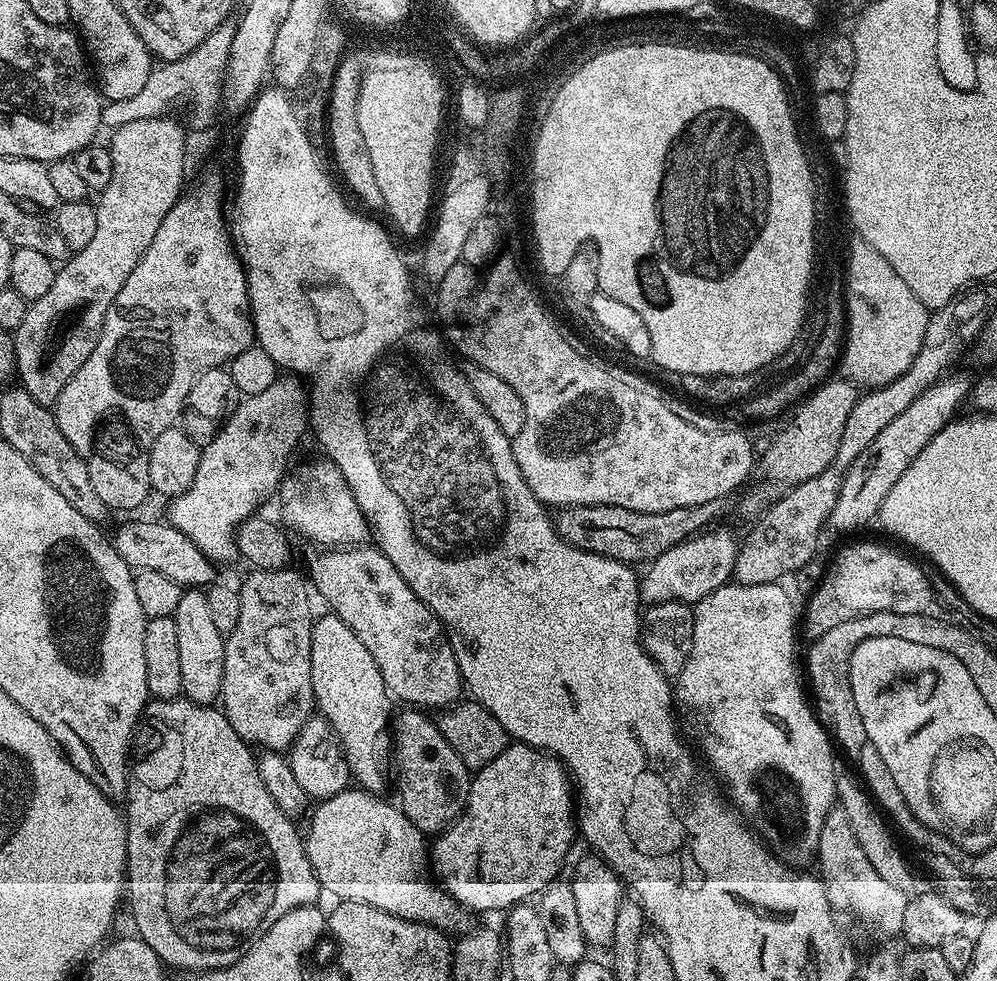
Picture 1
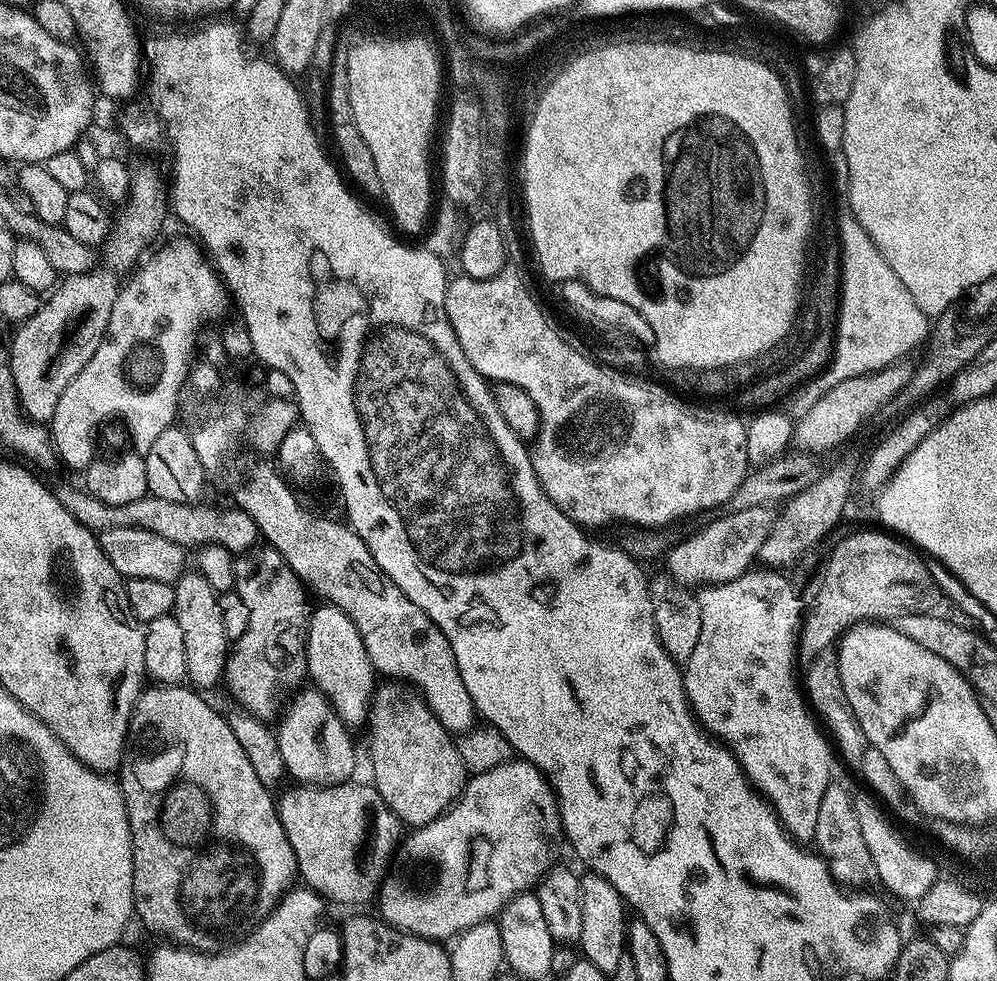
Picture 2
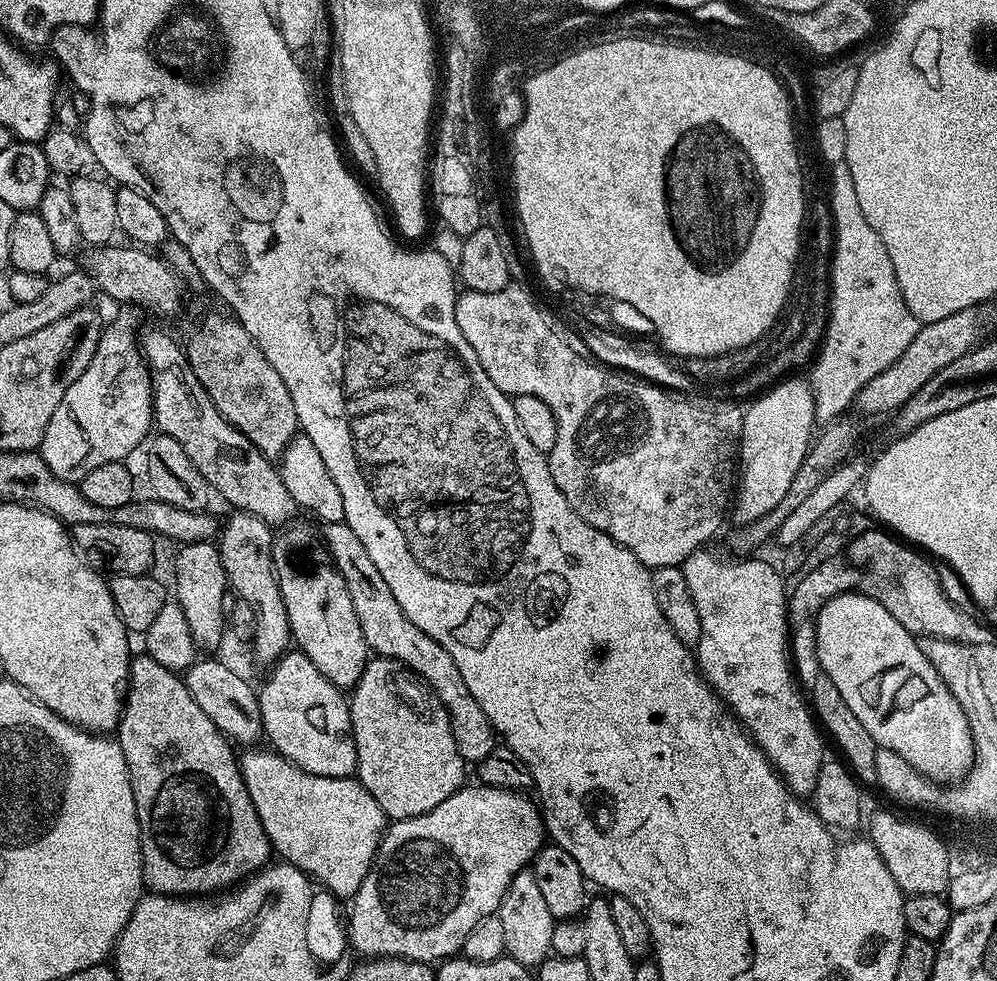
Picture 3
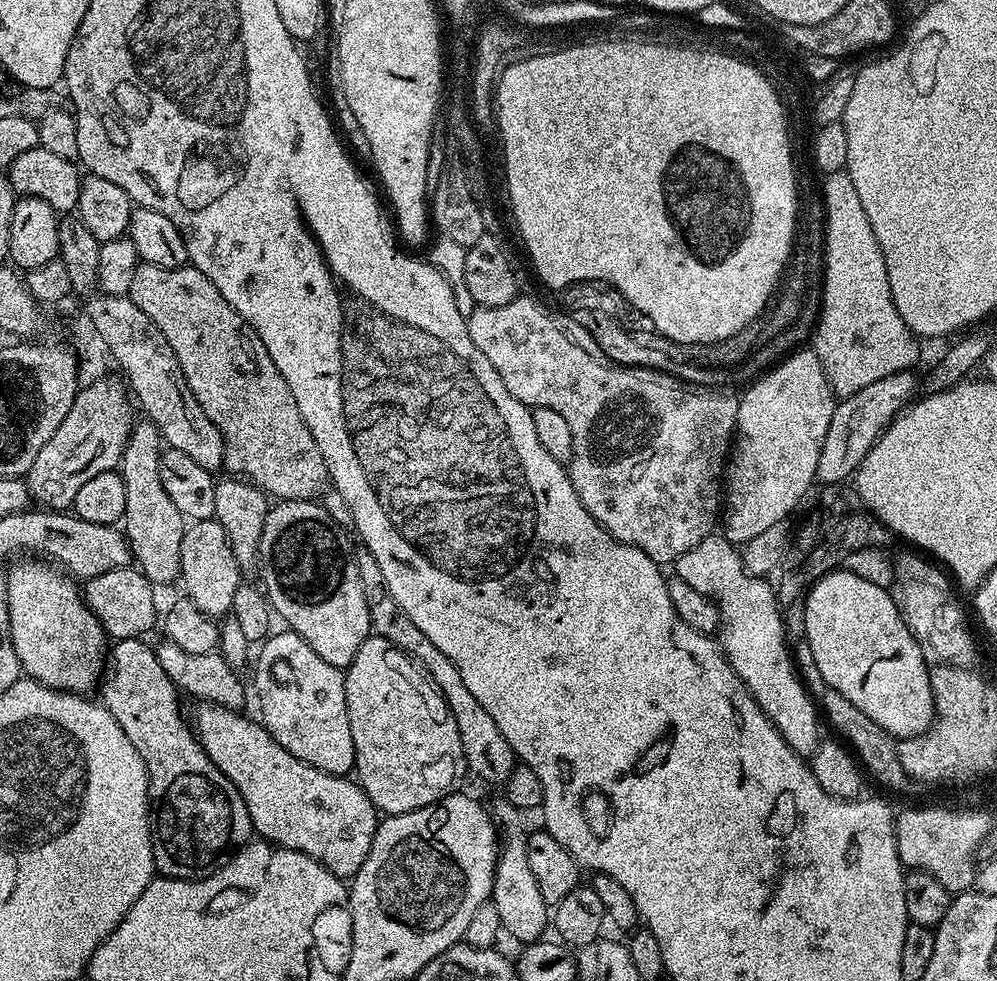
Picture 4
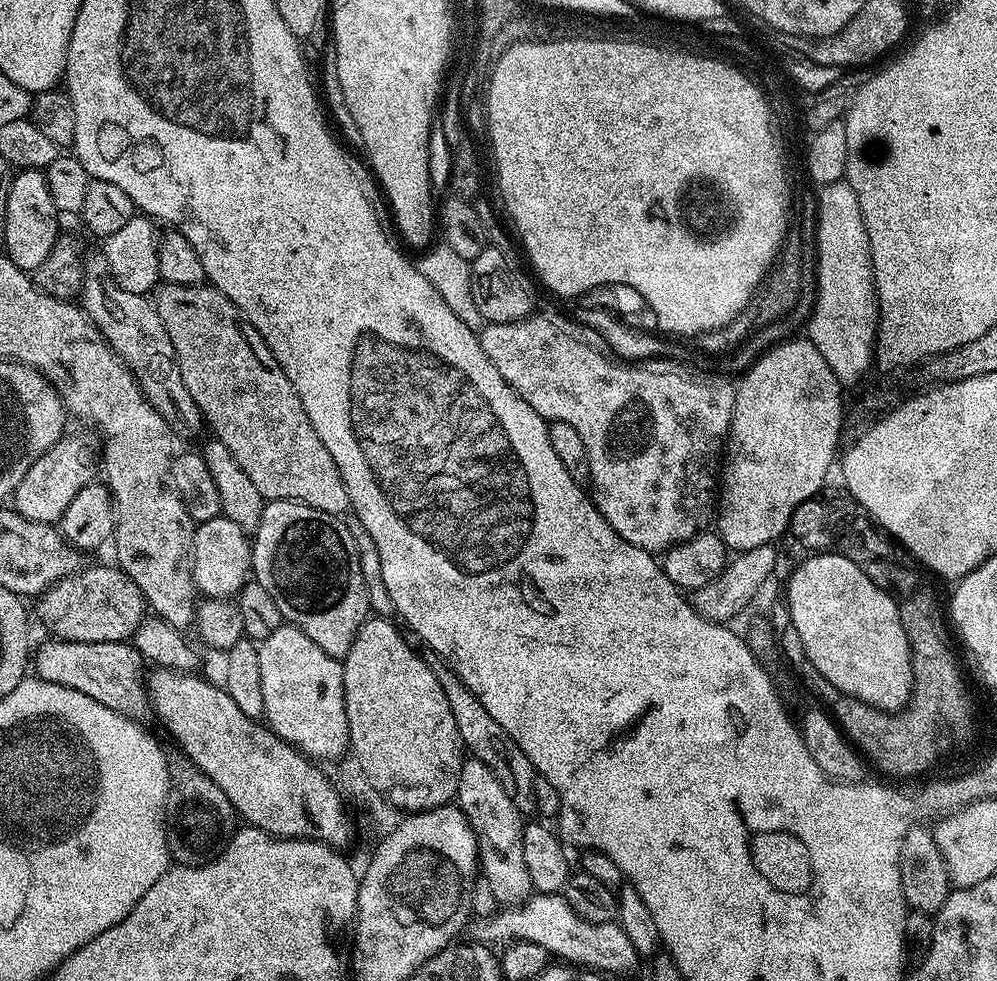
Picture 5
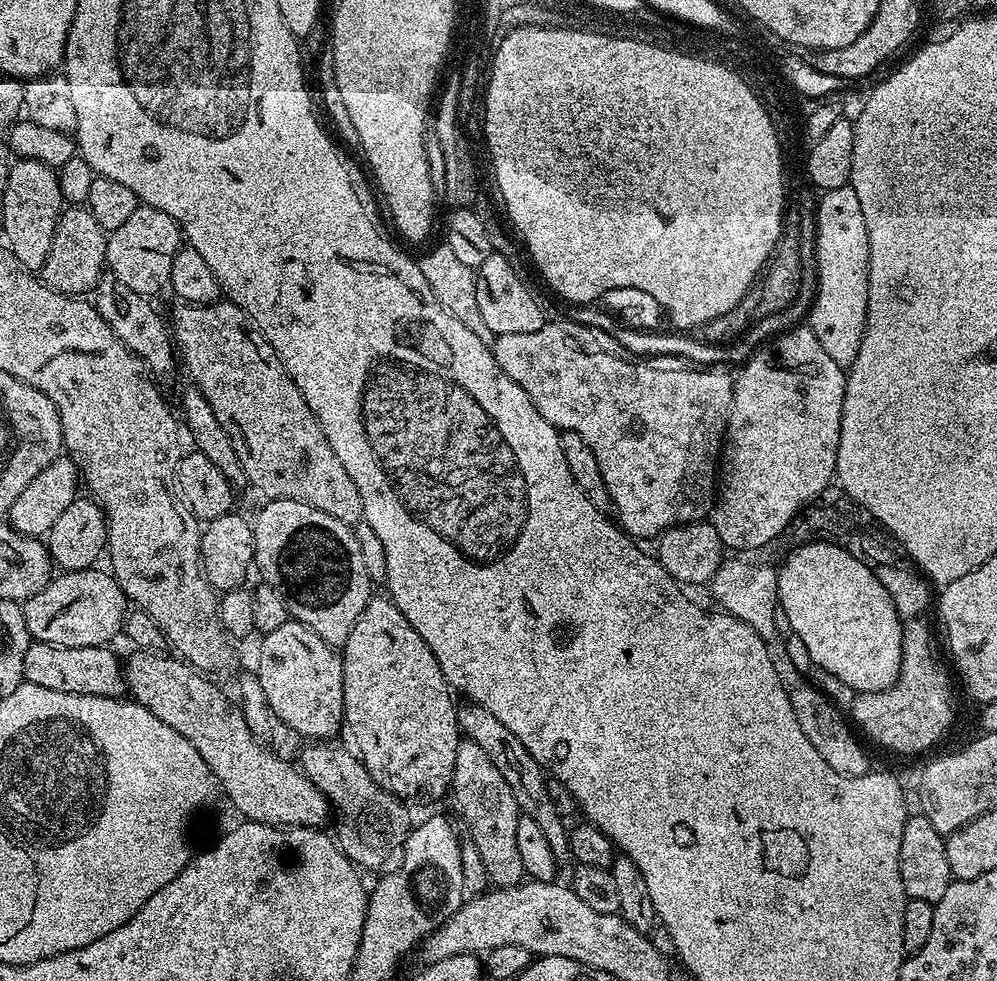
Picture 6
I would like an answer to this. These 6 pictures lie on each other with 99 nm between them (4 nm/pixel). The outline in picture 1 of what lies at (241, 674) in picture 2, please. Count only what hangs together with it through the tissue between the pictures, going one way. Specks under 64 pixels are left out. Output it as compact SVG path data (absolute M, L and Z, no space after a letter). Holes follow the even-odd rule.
M291 567L258 568L249 571L249 576L241 584L238 584L240 601L242 602L242 614L238 618L238 626L234 626L234 630L224 641L224 669L222 670L222 686L220 687L219 699L224 716L230 722L230 726L234 726L234 730L248 745L269 752L287 753L295 742L296 736L302 730L304 723L312 719L314 715L314 690L312 689L312 626L314 615L312 616L312 608L308 605L310 588L303 575L300 577L298 573L292 571Z

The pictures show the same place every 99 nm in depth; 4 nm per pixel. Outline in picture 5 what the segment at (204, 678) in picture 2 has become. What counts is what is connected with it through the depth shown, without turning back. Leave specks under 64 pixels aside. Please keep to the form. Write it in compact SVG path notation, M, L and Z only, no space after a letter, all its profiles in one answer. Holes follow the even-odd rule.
M223 514L199 521L192 534L192 577L197 593L213 600L235 597L252 572L252 545L249 533Z

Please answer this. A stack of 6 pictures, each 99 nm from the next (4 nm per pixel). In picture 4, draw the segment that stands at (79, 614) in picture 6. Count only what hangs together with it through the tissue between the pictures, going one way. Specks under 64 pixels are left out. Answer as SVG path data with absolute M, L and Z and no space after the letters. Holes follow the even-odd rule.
M139 567L111 568L106 574L98 574L83 585L82 595L85 604L100 619L100 625L113 641L134 640L143 637L152 627L157 627L156 592L152 581L144 577Z

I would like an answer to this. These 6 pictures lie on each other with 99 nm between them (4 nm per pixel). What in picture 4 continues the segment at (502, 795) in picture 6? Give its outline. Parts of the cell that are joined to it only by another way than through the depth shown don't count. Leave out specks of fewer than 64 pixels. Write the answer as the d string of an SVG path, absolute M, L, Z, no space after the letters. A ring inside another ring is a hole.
M506 798L499 799L490 804L491 815L503 836L503 847L499 849L496 857L496 873L490 902L498 906L501 929L507 935L509 932L514 939L520 940L521 945L525 945L545 935L544 927L547 929L550 924L550 906L542 898L542 890L538 890L538 878L534 878L534 870L530 870L529 833L524 832L524 820L520 817L523 816L521 809L515 808Z

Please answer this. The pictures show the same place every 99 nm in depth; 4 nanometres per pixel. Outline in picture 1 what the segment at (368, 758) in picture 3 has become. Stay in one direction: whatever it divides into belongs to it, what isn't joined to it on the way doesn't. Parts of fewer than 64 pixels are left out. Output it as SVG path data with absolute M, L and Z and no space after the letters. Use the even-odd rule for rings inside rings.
M404 710L396 720L396 788L400 791L398 807L418 830L425 834L439 834L455 821L456 817L464 811L464 802L468 798L468 791L472 785L470 770L458 758L454 746L446 742L446 738L440 732L439 725L426 717L420 710Z

